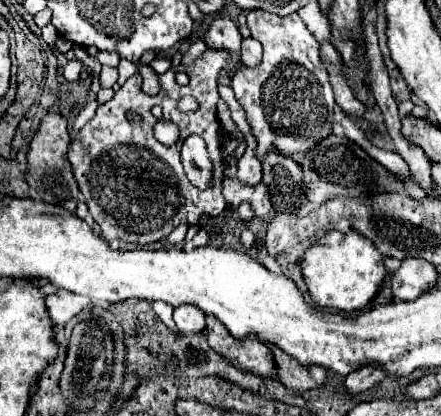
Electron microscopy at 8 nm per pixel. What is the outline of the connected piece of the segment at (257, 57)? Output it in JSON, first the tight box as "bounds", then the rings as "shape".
{"bounds":[242,38,262,66],"shape":[[[246,38],[242,42],[242,64],[246,66],[256,66],[262,60],[262,44],[254,38]]]}

